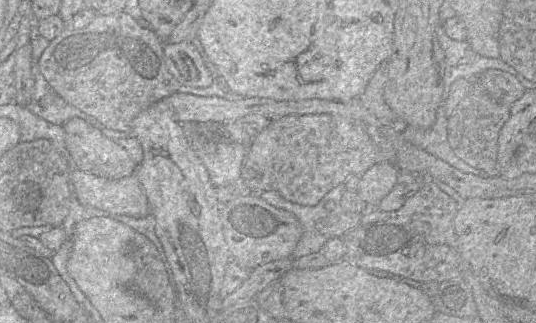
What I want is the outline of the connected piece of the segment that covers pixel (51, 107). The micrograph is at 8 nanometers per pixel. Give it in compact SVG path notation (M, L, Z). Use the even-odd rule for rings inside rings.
M33 62L32 75L35 80L33 98L25 105L29 111L56 125L64 125L72 118L80 118L100 130L104 128L94 117L85 114L59 96L41 74L37 63Z

